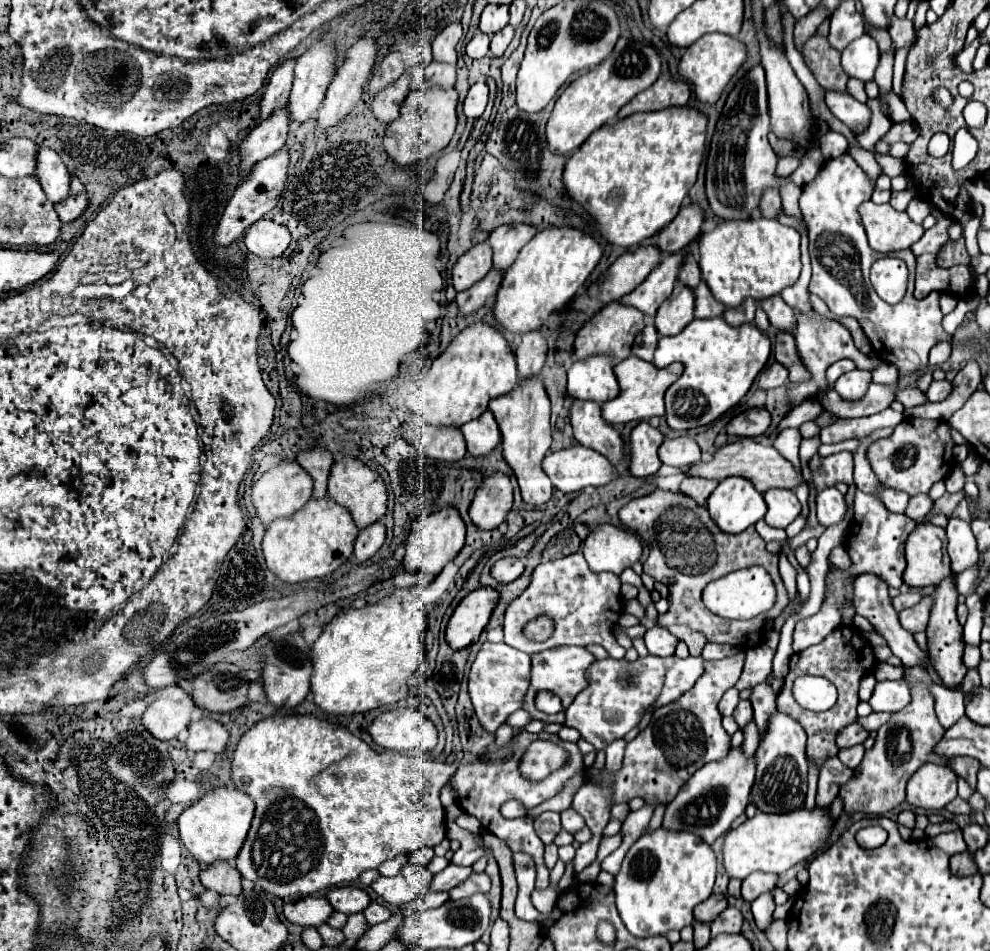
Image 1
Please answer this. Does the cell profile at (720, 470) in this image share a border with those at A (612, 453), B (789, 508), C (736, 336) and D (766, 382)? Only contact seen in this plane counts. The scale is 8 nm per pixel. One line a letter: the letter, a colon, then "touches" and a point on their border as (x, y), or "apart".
A: apart
B: touches (778, 487)
C: apart
D: apart

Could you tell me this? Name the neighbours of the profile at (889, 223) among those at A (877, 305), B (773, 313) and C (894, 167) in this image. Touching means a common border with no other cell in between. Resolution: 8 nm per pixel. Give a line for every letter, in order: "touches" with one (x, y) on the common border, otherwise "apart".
A: touches (865, 229)
B: apart
C: apart

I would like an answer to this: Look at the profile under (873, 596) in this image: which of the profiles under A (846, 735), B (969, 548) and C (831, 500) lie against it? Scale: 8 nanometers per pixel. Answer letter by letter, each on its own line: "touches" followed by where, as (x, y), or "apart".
A: apart
B: apart
C: apart

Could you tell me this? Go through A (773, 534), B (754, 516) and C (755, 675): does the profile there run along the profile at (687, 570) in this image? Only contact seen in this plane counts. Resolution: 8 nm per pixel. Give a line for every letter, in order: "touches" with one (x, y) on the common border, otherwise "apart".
A: touches (759, 534)
B: touches (724, 530)
C: touches (754, 646)

